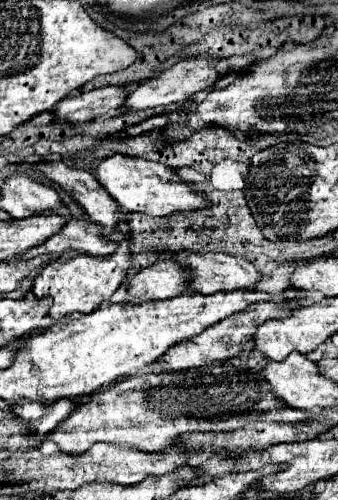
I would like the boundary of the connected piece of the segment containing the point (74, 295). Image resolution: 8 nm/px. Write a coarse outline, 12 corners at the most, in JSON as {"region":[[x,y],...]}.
{"region":[[129,237],[113,255],[63,253],[31,291],[51,319],[99,309],[131,269]]}

